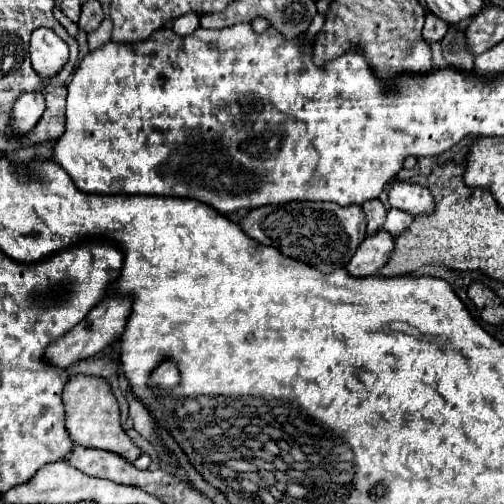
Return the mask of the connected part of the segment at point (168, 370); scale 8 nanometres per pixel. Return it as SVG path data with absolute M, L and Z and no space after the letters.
M168 361L160 363L156 367L156 371L152 373L152 383L164 391L170 391L178 383L178 379L180 379L180 373L178 373L176 365L168 363Z

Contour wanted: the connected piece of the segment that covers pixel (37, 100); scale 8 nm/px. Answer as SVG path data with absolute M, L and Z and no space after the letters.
M34 91L34 93L24 93L16 105L14 105L14 111L12 111L12 117L14 117L14 129L18 129L20 133L26 133L28 129L32 129L38 119L42 117L46 109L46 101L44 101L44 95Z

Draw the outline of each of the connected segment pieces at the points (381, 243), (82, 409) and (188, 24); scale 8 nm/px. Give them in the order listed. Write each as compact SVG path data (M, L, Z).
M378 231L372 237L366 237L364 243L360 243L356 255L346 265L346 271L354 277L368 277L376 275L378 269L384 267L384 263L390 259L390 253L394 249L394 237L386 231Z
M72 373L68 377L68 383L64 385L62 399L64 399L68 435L76 445L104 449L104 451L124 457L130 463L134 463L140 457L142 451L128 439L128 435L124 433L122 425L120 425L118 403L114 399L114 395L110 393L110 387L104 379L92 377L92 375L82 375L82 373Z
M186 13L186 15L182 15L180 19L176 19L174 25L172 25L172 29L174 29L178 35L188 35L190 31L196 31L196 27L200 27L196 13Z

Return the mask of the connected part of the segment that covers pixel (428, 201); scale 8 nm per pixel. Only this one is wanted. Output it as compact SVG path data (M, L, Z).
M394 181L388 201L394 209L408 211L412 217L430 215L434 209L434 197L428 187L410 181Z

